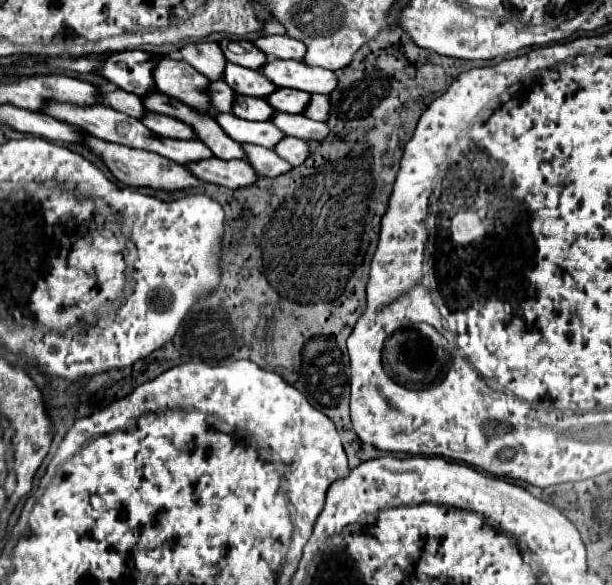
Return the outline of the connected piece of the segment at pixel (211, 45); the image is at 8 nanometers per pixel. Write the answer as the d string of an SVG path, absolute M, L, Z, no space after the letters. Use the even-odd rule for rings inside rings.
M194 41L178 49L182 59L190 65L194 65L202 75L206 75L210 81L222 77L222 69L226 65L226 59L214 41Z

